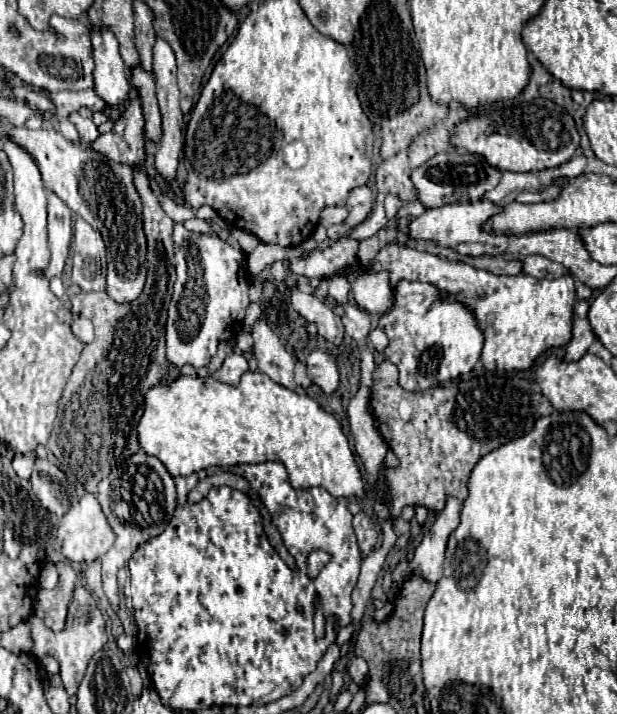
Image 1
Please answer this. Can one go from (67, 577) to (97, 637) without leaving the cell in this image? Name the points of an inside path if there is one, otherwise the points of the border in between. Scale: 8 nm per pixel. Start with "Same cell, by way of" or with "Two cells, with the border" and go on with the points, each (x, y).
Two cells, with the border (33, 617), (41, 619), (42, 623), (45, 623), (45, 626), (50, 631), (61, 631), (66, 624), (68, 607), (71, 603), (76, 583), (79, 581)

